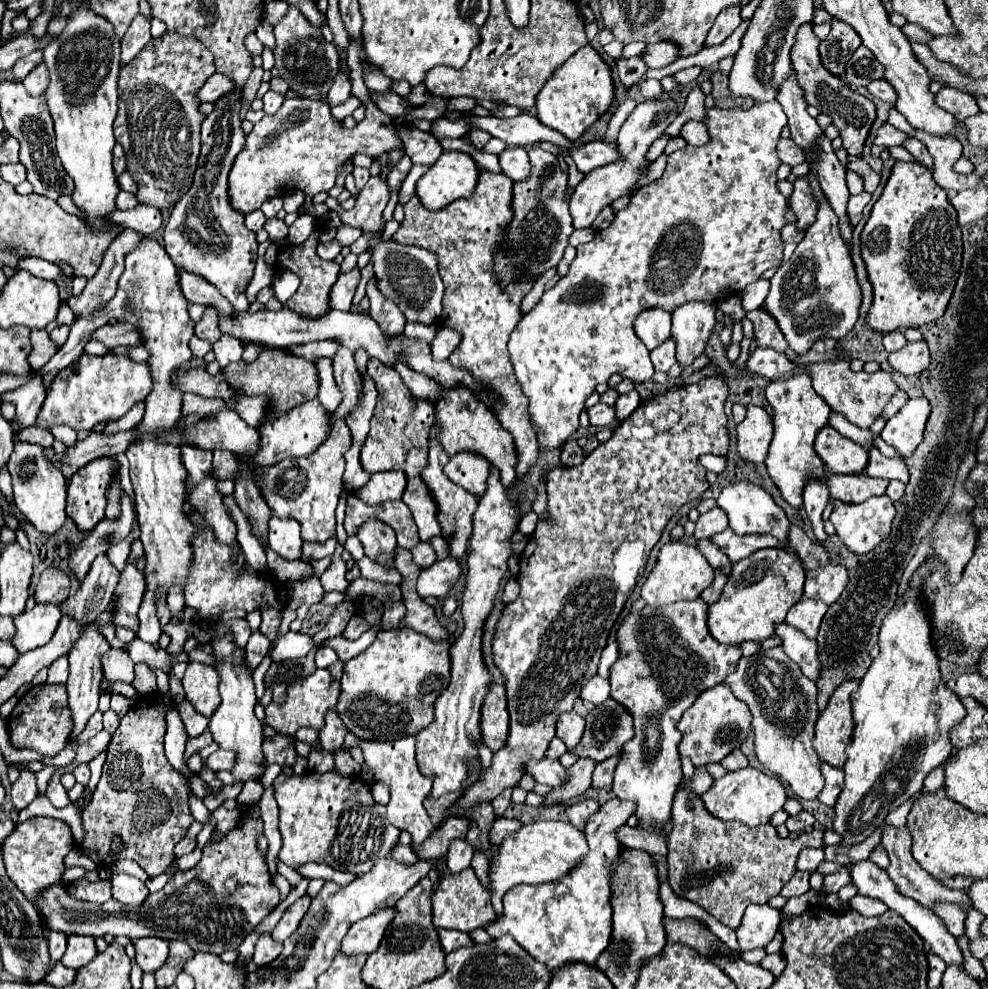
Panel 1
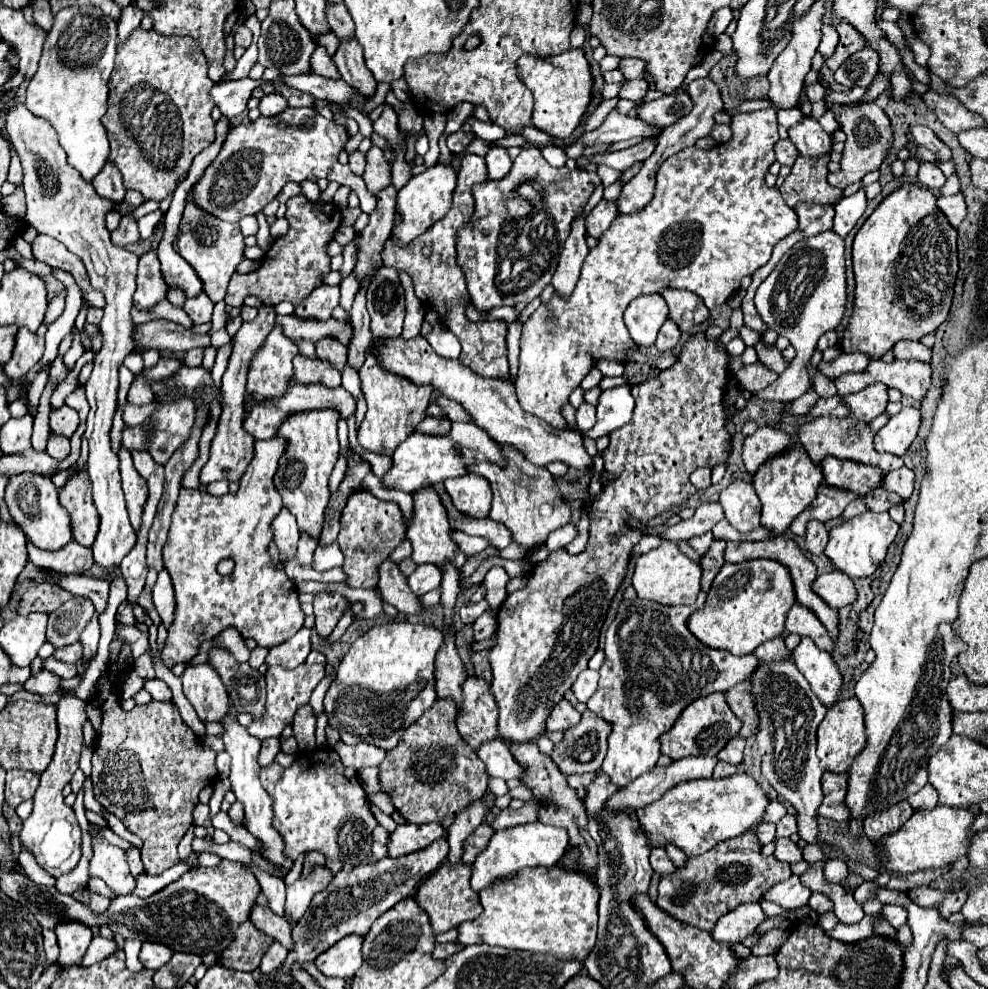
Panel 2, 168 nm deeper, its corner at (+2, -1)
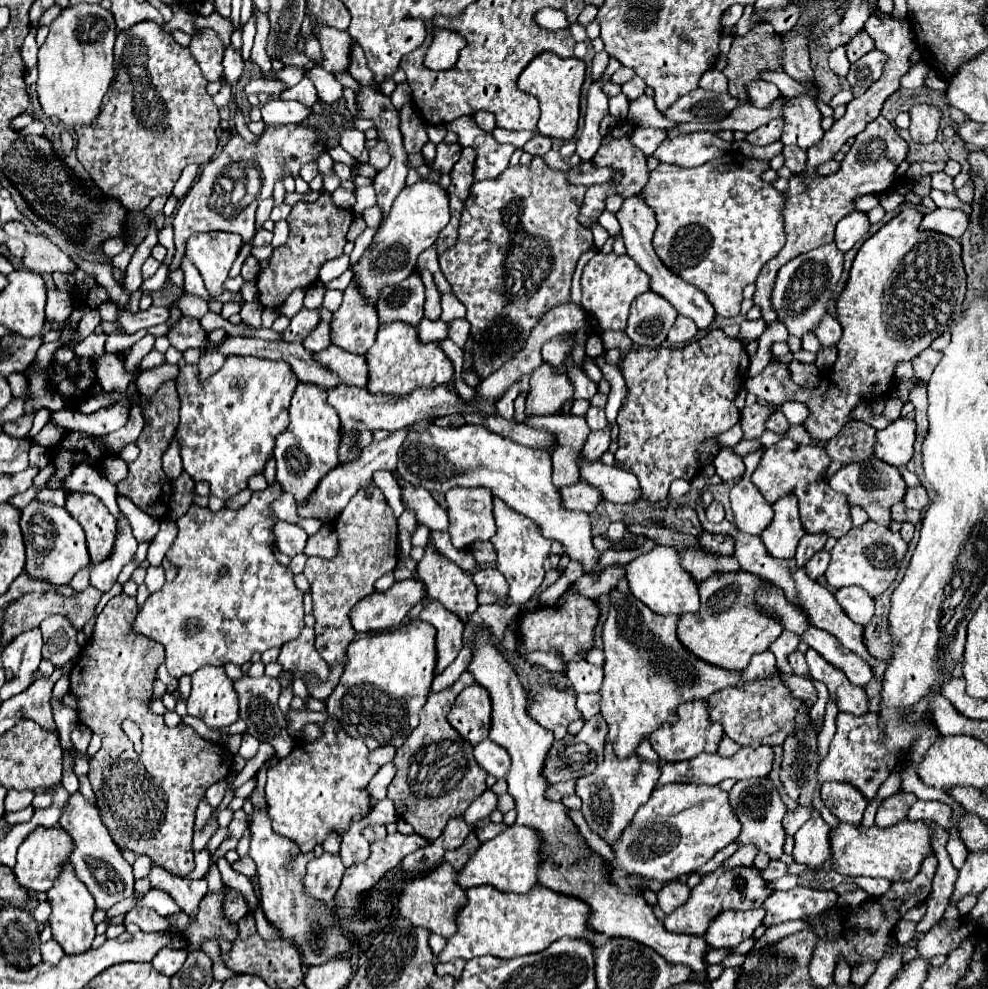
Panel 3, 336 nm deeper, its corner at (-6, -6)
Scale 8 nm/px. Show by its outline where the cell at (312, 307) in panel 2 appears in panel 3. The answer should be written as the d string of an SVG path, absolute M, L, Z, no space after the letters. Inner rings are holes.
M301 309L293 319L291 325L283 331L283 339L289 343L303 343L305 337L319 325L321 315L319 309Z

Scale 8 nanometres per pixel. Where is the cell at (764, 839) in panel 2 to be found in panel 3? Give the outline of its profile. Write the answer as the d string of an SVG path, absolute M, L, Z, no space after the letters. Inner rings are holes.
M743 845L737 853L733 853L727 861L725 861L725 865L727 867L737 867L737 865L751 865L753 863L753 859L755 859L755 855L757 855L757 849L755 849L755 845Z

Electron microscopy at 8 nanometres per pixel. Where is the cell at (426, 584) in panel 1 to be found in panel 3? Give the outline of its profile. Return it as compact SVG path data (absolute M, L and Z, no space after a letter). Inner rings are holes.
M421 579L397 581L389 591L375 591L369 599L359 601L351 611L351 623L357 633L381 631L397 627L409 609L421 603L425 597L425 585Z

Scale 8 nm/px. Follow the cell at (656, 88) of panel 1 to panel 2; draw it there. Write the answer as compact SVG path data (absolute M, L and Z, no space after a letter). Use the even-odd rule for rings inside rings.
M635 78L635 80L627 80L621 90L619 90L619 98L627 98L627 100L641 100L647 94L647 80L645 78Z

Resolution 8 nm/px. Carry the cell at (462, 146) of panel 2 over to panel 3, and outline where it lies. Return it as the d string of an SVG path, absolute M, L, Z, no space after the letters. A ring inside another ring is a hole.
M439 143L439 145L437 145L437 157L435 157L435 163L433 163L431 169L439 169L441 173L451 171L453 163L459 161L461 149L463 149L463 147L461 147L459 143L453 143L453 145L449 145L449 143Z

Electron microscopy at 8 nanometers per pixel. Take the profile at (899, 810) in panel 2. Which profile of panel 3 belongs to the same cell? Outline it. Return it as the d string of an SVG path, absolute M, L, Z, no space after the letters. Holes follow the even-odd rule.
M903 791L887 797L879 811L877 811L877 819L875 819L875 825L877 827L889 827L889 825L897 825L901 823L903 819L907 819L907 813L911 809L911 805L917 801L915 795L907 795Z

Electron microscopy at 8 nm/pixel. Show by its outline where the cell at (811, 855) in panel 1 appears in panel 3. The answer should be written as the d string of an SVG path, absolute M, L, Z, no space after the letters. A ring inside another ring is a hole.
M751 779L751 781L737 781L731 789L731 805L743 823L743 831L739 835L739 843L755 843L759 851L767 853L771 859L781 859L783 845L785 845L785 831L781 821L787 813L785 803L781 801L779 793L765 781L765 779Z

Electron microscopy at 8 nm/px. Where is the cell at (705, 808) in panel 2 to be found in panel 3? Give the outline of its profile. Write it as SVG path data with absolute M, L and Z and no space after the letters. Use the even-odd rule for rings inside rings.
M673 783L659 787L651 799L635 813L635 819L623 831L623 839L613 847L617 861L611 863L611 881L619 889L645 889L647 885L633 875L657 881L671 881L705 865L717 851L733 843L741 833L741 821L733 813L729 793L717 785Z

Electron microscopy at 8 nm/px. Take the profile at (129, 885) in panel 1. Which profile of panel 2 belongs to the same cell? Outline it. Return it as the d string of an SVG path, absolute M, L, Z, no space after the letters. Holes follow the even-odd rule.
M91 840L93 856L89 860L89 876L101 878L113 892L131 894L135 888L135 878L129 872L127 854L107 842Z

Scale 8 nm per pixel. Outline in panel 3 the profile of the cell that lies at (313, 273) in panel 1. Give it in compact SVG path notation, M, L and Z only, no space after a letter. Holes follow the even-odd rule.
M329 193L321 195L315 203L297 203L287 217L289 223L289 239L285 245L277 247L271 255L271 263L257 277L259 301L263 307L279 309L285 299L295 289L307 289L319 279L319 269L333 259L343 255L343 247L347 243L345 235L353 221L353 213L349 209L341 209L333 205Z

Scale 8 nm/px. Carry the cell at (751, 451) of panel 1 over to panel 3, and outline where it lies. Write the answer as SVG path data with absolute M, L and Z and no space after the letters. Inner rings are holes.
M781 439L779 443L763 451L759 467L751 475L751 481L759 487L759 491L769 503L775 503L779 497L787 493L795 493L799 499L799 513L805 531L809 533L827 531L829 535L839 539L851 529L851 519L849 519L849 505L843 499L843 495L837 495L825 483L823 473L827 471L829 463L831 459L827 459L827 453L823 449L811 445L799 445L793 439Z

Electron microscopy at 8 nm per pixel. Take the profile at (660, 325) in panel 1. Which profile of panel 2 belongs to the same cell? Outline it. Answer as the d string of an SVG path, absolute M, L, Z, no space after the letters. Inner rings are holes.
M659 294L639 296L625 310L625 326L637 346L651 346L665 320L667 304Z

